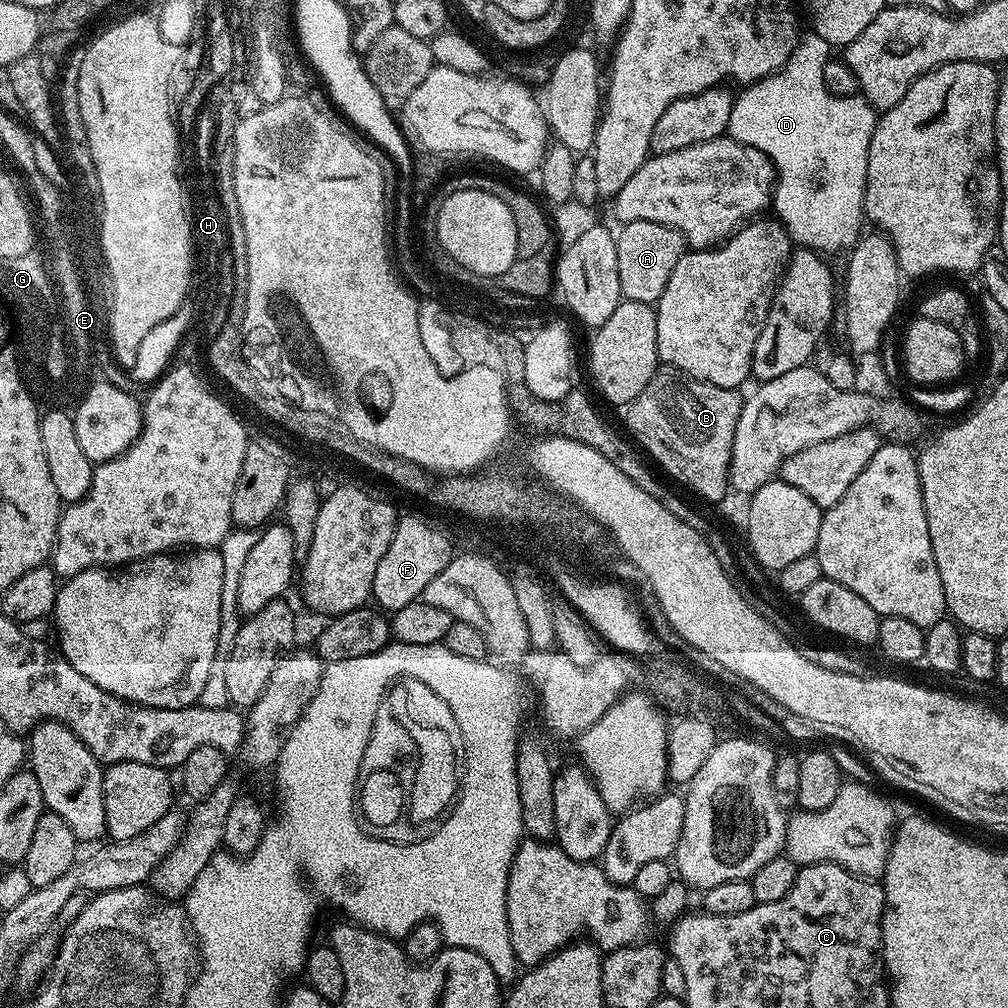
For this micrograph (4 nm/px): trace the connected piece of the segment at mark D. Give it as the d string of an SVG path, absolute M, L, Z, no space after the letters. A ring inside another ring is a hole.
M804 34L799 39L800 44L794 54L779 72L745 87L741 91L744 93L733 99L727 135L740 144L745 144L747 148L753 148L768 156L772 167L776 169L775 215L793 241L800 248L808 248L817 254L844 254L860 239L860 223L865 223L866 220L866 166L870 154L870 138L876 129L878 112L863 95L835 96L829 88L824 87L822 70L826 70L826 62L834 52L833 45L828 44L826 38Z

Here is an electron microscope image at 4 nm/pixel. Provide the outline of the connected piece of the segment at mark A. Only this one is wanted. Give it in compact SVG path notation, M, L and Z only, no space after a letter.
M641 220L623 225L619 230L621 232L617 231L615 237L621 297L625 300L655 305L666 290L666 282L670 282L670 274L674 274L674 266L678 266L678 262L684 257L686 251L684 235L662 222Z

